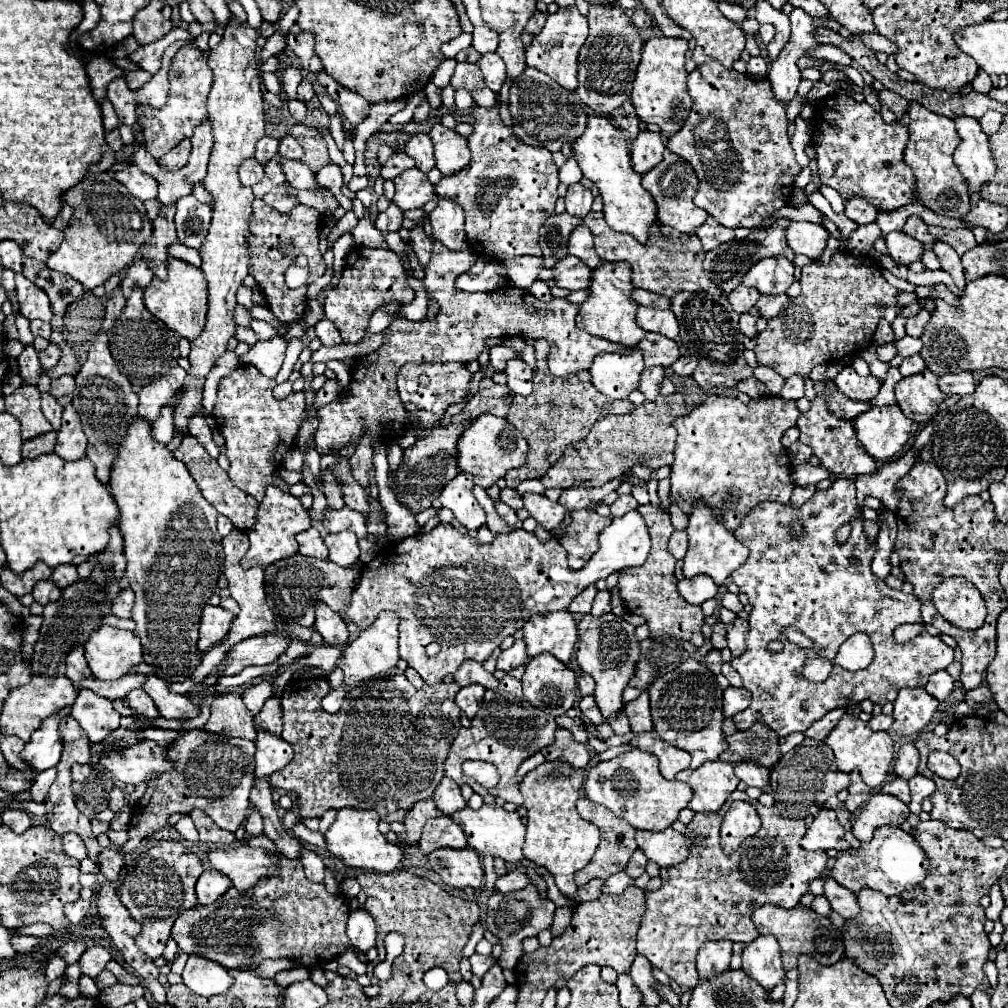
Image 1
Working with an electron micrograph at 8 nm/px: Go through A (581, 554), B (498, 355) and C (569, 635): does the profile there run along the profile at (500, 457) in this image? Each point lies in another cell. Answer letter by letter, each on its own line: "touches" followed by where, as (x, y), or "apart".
A: apart
B: apart
C: apart

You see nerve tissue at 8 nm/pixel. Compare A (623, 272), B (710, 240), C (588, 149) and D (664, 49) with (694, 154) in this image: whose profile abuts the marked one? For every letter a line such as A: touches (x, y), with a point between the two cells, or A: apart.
A: apart
B: touches (719, 222)
C: apart
D: touches (689, 112)

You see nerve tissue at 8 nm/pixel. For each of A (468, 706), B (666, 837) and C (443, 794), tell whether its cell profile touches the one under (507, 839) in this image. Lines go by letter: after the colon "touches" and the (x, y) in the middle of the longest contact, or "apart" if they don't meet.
A: apart
B: apart
C: touches (458, 809)

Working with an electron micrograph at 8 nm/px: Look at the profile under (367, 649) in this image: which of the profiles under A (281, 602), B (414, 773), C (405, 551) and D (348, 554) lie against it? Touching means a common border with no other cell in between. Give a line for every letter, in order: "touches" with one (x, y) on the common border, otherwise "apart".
A: apart
B: touches (371, 678)
C: touches (398, 627)
D: apart

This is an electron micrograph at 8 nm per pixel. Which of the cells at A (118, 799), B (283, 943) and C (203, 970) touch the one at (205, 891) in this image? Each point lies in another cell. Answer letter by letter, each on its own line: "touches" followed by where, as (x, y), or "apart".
A: apart
B: touches (216, 899)
C: apart

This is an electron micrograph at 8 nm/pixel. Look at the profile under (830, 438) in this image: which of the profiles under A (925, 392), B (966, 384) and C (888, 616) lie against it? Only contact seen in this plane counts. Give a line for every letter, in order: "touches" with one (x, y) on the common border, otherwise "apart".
A: apart
B: apart
C: touches (841, 477)

